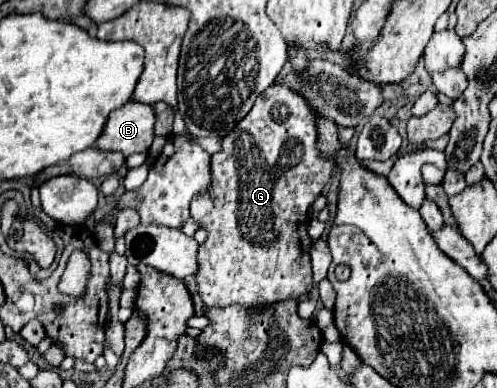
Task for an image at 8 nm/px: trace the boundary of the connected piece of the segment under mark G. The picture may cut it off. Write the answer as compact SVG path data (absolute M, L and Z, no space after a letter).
M272 85L268 87L258 99L256 105L252 107L252 111L240 121L240 125L236 125L236 129L232 133L228 133L222 139L222 153L212 155L210 161L210 173L212 173L212 185L208 187L206 193L200 193L192 199L190 211L192 217L208 231L208 239L202 247L198 247L198 271L196 271L196 285L198 285L198 293L202 297L202 301L210 307L225 307L232 304L240 305L258 305L258 303L274 303L274 301L282 301L288 297L300 299L304 295L308 295L310 287L312 287L312 265L310 265L310 247L312 241L308 237L308 209L314 203L314 199L322 193L322 189L326 187L326 183L330 181L330 175L334 171L334 161L330 159L322 159L320 151L316 149L316 121L314 121L314 111L310 109L310 105L306 103L304 97L300 97L296 91L288 89L288 87L280 87L280 85Z

